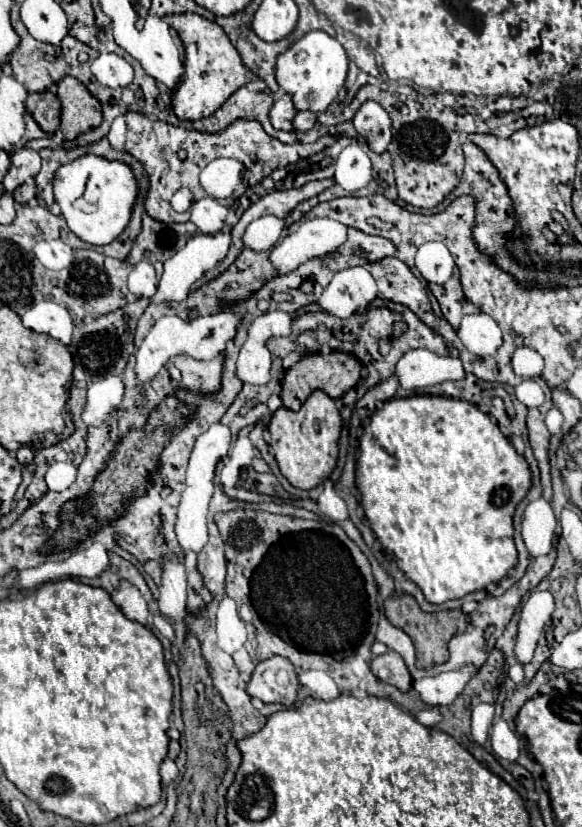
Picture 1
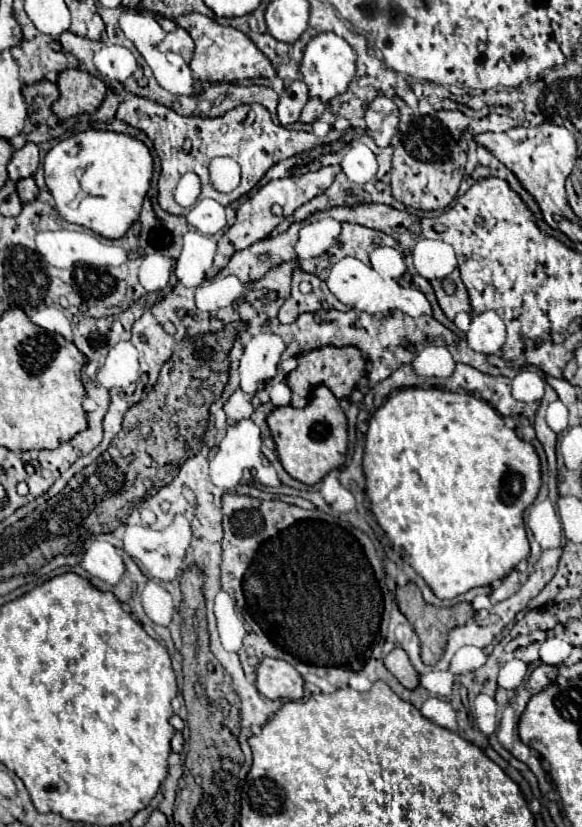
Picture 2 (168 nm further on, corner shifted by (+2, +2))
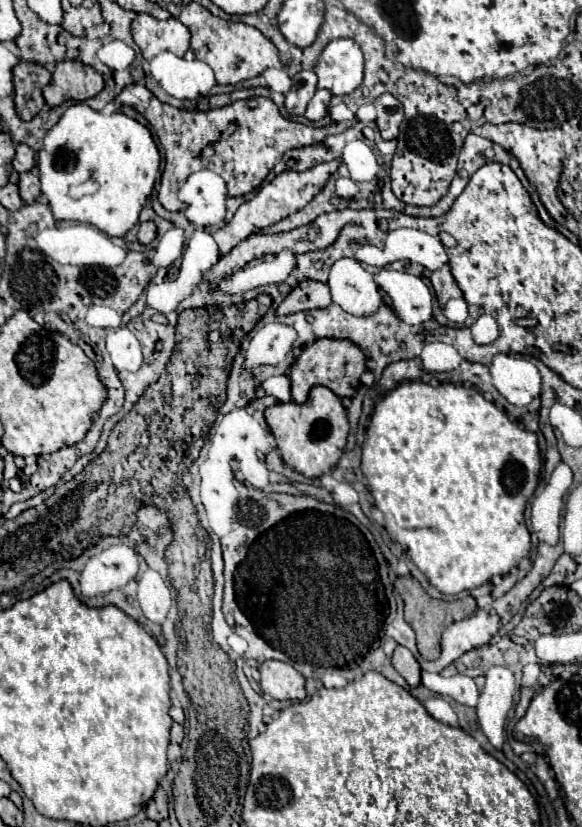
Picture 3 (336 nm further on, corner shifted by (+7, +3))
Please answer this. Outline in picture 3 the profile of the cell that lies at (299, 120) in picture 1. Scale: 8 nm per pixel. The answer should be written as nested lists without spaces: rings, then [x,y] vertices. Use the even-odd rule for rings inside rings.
[[[318,89],[316,95],[308,103],[304,117],[310,119],[310,121],[320,121],[326,115],[326,109],[328,109],[330,99],[332,99],[332,95],[326,89]]]

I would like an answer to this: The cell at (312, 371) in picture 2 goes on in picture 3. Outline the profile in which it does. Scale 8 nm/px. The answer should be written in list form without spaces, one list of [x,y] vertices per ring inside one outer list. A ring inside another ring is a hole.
[[[318,339],[310,347],[302,349],[290,367],[290,385],[292,385],[292,401],[304,403],[308,399],[308,391],[316,385],[324,385],[338,397],[352,397],[360,387],[360,375],[366,369],[366,355],[346,339]]]

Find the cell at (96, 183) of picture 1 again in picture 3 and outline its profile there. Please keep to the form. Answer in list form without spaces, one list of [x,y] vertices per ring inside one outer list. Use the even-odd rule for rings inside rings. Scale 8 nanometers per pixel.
[[[76,103],[68,107],[66,113],[60,117],[60,121],[46,133],[42,149],[38,153],[38,171],[40,171],[42,193],[48,199],[48,205],[56,219],[88,223],[98,227],[110,237],[124,237],[138,223],[138,215],[154,189],[154,183],[160,175],[160,153],[156,149],[156,143],[148,127],[140,125],[138,121],[122,113],[102,115],[84,103]],[[86,181],[94,183],[96,191],[82,195],[80,199],[72,199],[70,189],[80,187]]]

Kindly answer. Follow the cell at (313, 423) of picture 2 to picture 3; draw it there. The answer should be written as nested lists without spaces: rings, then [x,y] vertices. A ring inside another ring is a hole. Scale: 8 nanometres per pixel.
[[[314,387],[308,395],[308,401],[302,405],[276,403],[264,411],[264,417],[278,443],[284,463],[304,477],[312,479],[330,473],[344,453],[348,437],[346,409],[328,387]]]

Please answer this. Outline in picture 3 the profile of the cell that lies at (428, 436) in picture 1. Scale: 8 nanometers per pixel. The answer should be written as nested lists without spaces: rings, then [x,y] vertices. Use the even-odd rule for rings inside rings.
[[[410,381],[388,391],[374,407],[370,425],[366,429],[366,441],[362,447],[362,473],[368,479],[368,489],[374,497],[374,505],[384,513],[384,529],[390,533],[390,537],[396,543],[406,547],[410,559],[428,577],[430,585],[434,585],[440,593],[446,593],[446,595],[456,595],[456,593],[480,587],[488,583],[494,575],[506,575],[512,567],[520,563],[520,559],[524,559],[530,553],[530,533],[524,525],[524,507],[532,497],[532,493],[536,491],[540,467],[542,463],[540,463],[540,451],[538,451],[538,437],[534,433],[526,431],[516,421],[510,421],[504,411],[500,411],[492,401],[486,401],[476,389],[454,385],[454,383],[432,387],[422,381]]]

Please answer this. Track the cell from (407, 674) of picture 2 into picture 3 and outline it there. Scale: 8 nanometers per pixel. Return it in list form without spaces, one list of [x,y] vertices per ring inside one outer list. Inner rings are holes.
[[[396,647],[392,653],[392,665],[394,669],[406,679],[406,683],[410,687],[418,687],[420,685],[420,665],[414,659],[414,655],[406,649],[406,647]]]

